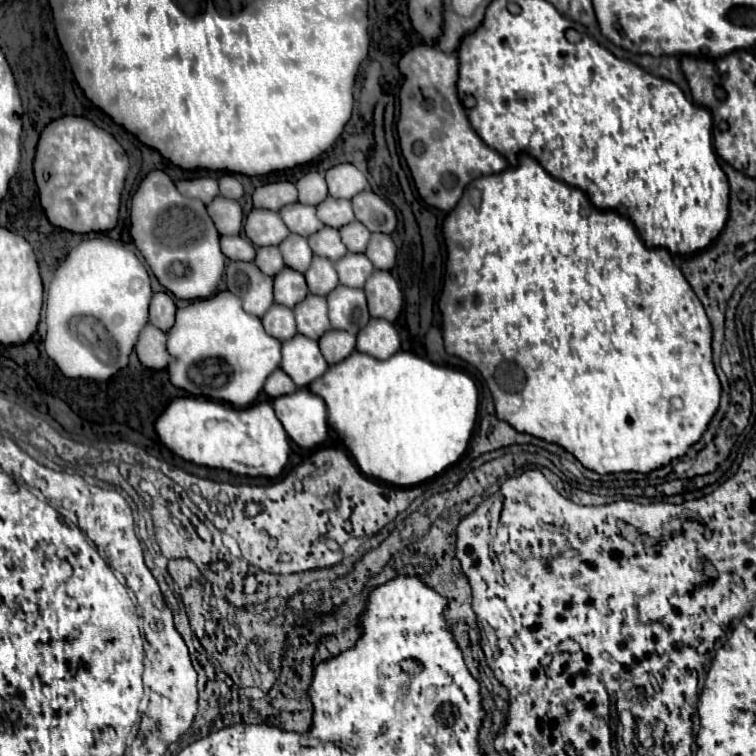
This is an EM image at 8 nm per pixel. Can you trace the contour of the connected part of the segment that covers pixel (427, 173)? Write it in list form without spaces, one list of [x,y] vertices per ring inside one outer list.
[[[427,44],[415,46],[407,54],[403,54],[403,58],[399,60],[399,72],[403,72],[403,78],[405,78],[401,92],[399,92],[403,116],[397,124],[401,152],[411,170],[411,176],[413,176],[419,196],[429,206],[443,210],[443,212],[449,212],[455,208],[459,196],[463,194],[463,188],[467,186],[467,182],[473,176],[501,172],[507,168],[507,160],[503,156],[499,156],[499,152],[495,152],[493,148],[483,144],[483,140],[479,140],[477,132],[471,128],[471,124],[465,116],[465,110],[457,98],[457,86],[455,86],[457,84],[457,66],[459,66],[459,60],[455,54],[445,54],[439,48],[427,46]]]

